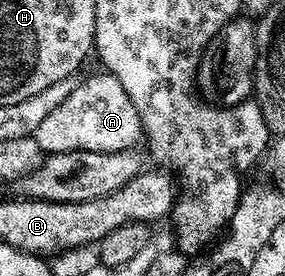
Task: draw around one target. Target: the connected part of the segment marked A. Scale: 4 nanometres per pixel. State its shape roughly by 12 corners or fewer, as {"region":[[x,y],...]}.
{"region":[[100,72],[34,134],[45,153],[117,152],[141,139],[122,82]]}

